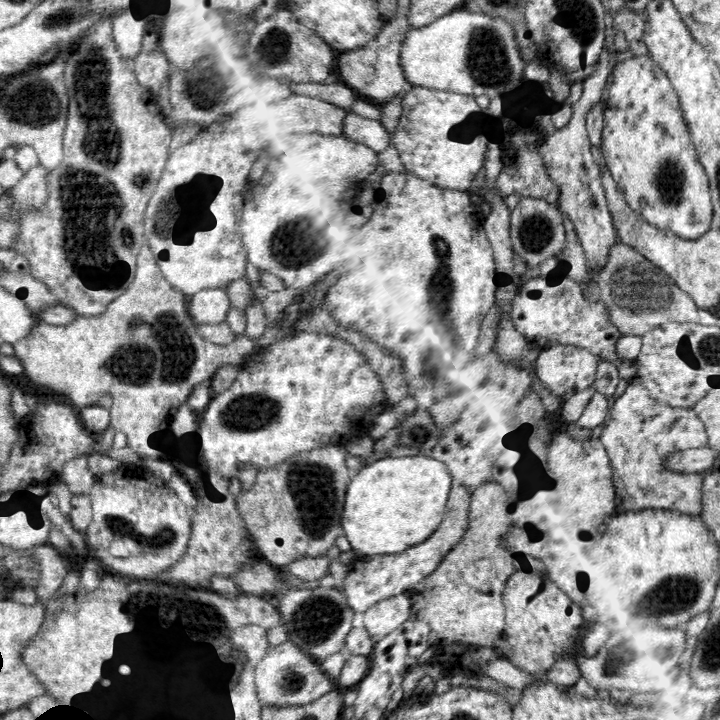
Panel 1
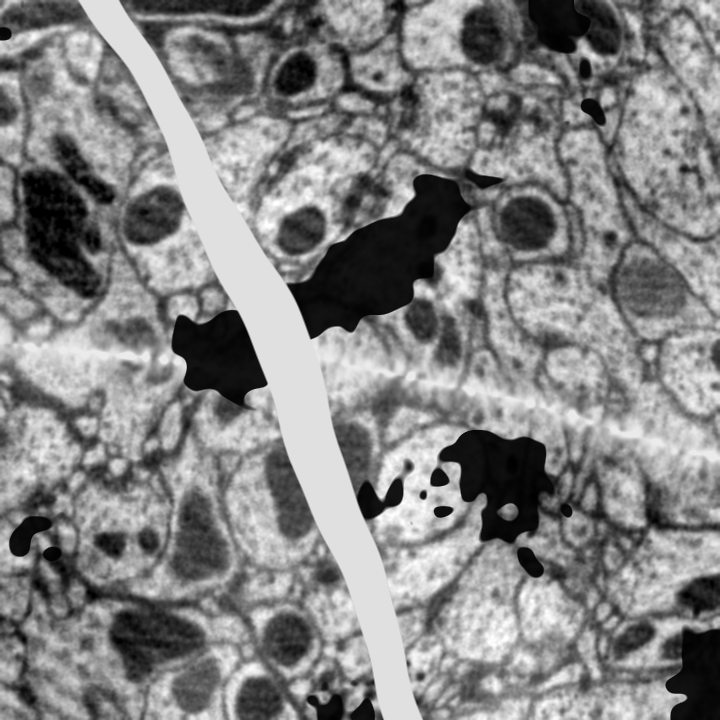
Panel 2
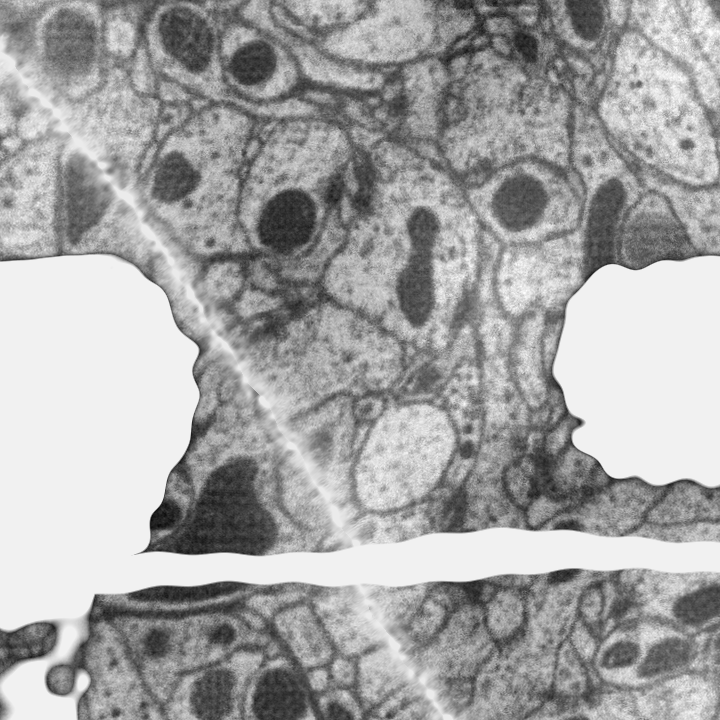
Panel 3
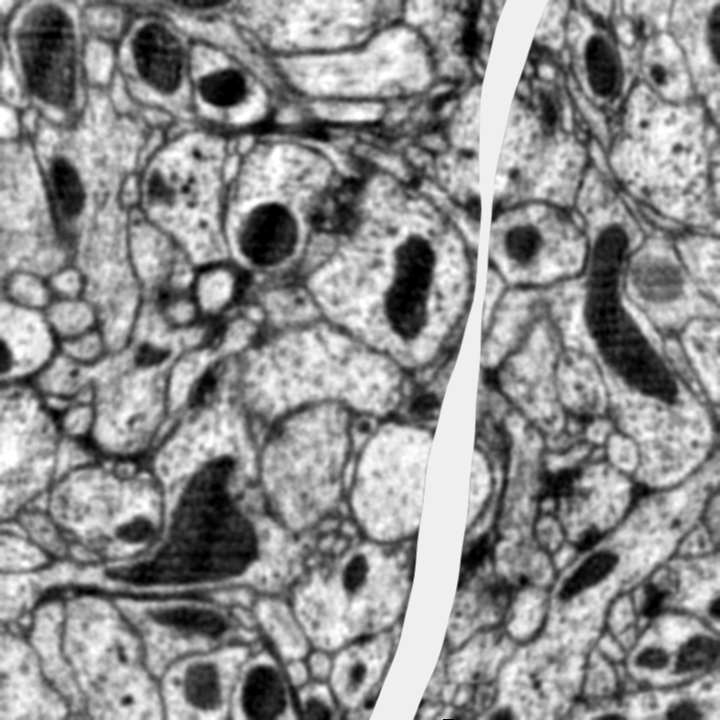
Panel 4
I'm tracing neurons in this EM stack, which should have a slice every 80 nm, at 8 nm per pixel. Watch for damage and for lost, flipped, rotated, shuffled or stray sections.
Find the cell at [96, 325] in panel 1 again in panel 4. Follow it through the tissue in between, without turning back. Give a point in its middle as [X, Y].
[132, 386]

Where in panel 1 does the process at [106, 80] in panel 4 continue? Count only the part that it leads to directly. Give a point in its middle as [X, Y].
[130, 30]

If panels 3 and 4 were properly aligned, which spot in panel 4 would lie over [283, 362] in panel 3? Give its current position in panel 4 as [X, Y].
[264, 365]

